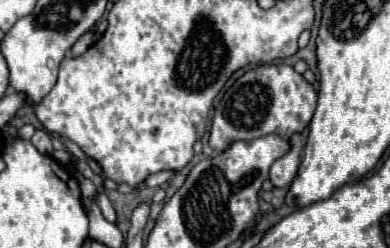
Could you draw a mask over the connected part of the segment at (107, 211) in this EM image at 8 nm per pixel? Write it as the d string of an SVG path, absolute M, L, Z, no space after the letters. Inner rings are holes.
M100 194L100 196L98 196L98 206L100 206L100 210L102 210L102 214L104 214L104 218L106 218L108 222L116 222L116 210L114 210L114 206L112 206L112 202L108 200L106 194Z

